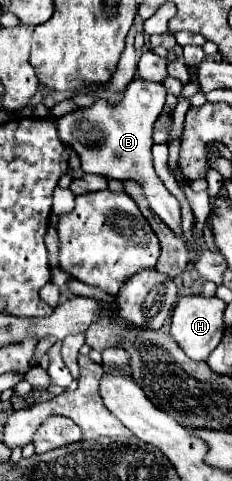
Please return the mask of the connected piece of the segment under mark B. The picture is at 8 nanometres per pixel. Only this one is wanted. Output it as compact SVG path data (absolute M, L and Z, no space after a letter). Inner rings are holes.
M134 79L128 83L124 97L118 105L110 107L102 101L94 103L92 107L82 109L80 113L76 113L78 119L86 121L100 121L104 117L108 117L108 129L98 129L104 133L104 141L100 145L94 143L84 143L78 139L70 139L70 143L66 143L68 147L72 147L82 161L82 171L84 173L98 173L98 175L108 175L114 177L118 181L122 179L134 179L142 185L144 195L150 201L150 209L180 237L184 239L182 233L182 219L180 219L180 203L174 195L170 195L170 191L164 187L164 183L160 181L160 177L156 175L154 167L152 167L152 127L154 121L158 119L158 115L162 113L166 101L166 89L162 83L150 83L150 81L142 81L142 79Z

